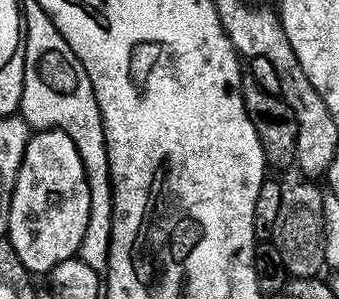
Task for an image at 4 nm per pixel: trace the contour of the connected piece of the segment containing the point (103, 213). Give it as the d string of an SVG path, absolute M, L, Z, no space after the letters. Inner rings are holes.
M47 16L29 17L26 22L24 39L24 95L20 101L19 113L33 131L61 130L74 140L84 161L90 184L90 228L82 240L78 255L80 261L90 264L90 268L105 275L110 260L112 243L112 173L108 159L108 145L104 131L104 117L94 96L94 84L86 76L86 68L74 56L70 44L58 32L58 28Z

